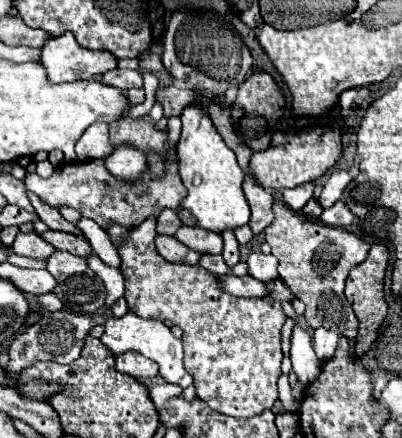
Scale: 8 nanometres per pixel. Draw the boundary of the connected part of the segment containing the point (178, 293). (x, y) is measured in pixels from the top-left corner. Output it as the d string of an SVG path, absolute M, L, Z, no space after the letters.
M148 218L148 220L144 220L140 226L132 228L132 230L128 232L128 238L118 246L118 254L120 254L120 258L122 258L120 270L122 270L124 282L126 282L126 294L124 294L124 298L126 298L126 302L128 302L128 310L134 312L134 314L138 314L138 316L142 316L142 318L156 318L156 320L162 320L162 322L172 322L172 324L176 324L176 326L180 326L180 328L184 330L184 338L182 338L182 342L184 342L184 366L186 366L186 370L190 372L190 376L194 378L194 388L196 388L198 398L202 398L212 410L216 410L216 412L220 412L220 414L226 414L226 416L234 416L234 418L252 418L252 416L258 416L264 408L272 408L274 402L278 400L276 380L278 380L278 376L282 374L280 364L282 364L282 358L284 358L284 354L282 354L282 350L280 350L280 330L282 330L284 320L286 320L286 314L284 314L284 310L282 310L282 300L292 300L292 292L286 290L286 284L278 278L278 280L274 282L274 288L272 288L270 296L266 296L266 298L238 298L238 296L232 296L232 294L224 292L222 286L218 284L218 278L216 278L214 274L206 272L202 266L190 268L190 266L186 266L186 264L172 264L172 262L164 260L164 258L156 252L154 238L156 238L156 218Z

